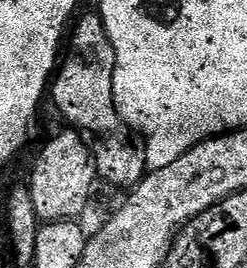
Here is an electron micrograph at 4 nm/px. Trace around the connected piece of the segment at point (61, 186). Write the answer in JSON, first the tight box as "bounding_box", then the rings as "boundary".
{"bounding_box":[28,131,99,222],"boundary":[[[77,131],[58,133],[42,149],[28,188],[39,222],[73,221],[90,205],[94,184],[99,184],[98,168],[94,162],[94,149],[87,138]]]}

